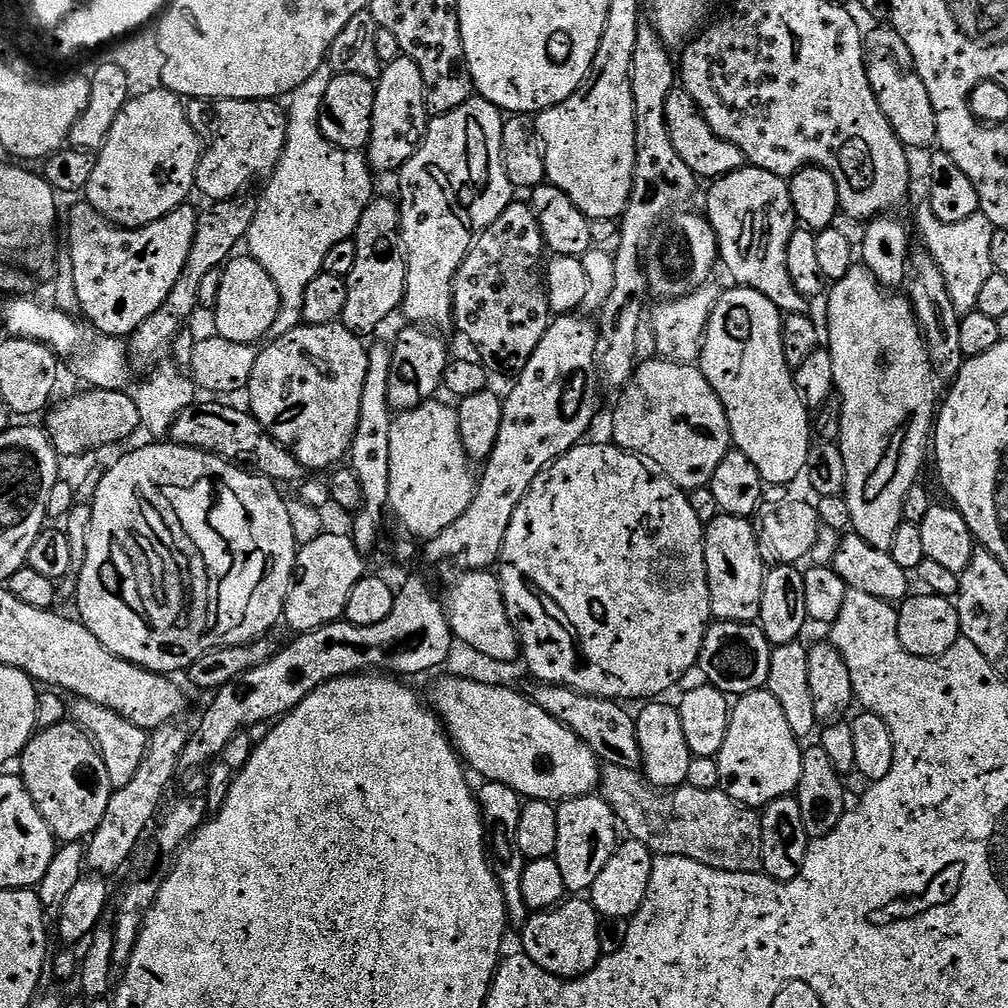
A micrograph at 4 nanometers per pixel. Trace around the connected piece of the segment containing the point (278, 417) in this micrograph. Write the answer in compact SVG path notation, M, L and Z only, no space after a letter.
M340 322L326 326L304 324L290 330L290 334L282 334L282 338L265 343L256 353L254 374L250 374L246 389L247 407L252 417L278 443L286 446L298 462L302 462L305 470L331 469L352 451L354 434L358 430L358 414L362 410L362 386L366 386L368 348L364 343L361 337Z

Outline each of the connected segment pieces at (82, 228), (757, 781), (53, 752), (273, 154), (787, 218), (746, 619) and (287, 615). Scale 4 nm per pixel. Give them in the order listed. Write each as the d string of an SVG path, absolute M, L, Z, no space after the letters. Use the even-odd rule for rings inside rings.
M81 202L76 204L69 210L69 220L66 222L66 229L70 232L69 246L71 257L74 260L74 283L78 294L78 302L80 303L79 311L84 312L83 319L93 324L97 328L101 337L117 337L128 338L133 332L138 330L138 326L142 326L142 322L146 322L146 318L150 318L150 314L154 314L154 310L158 310L158 306L162 306L170 298L170 294L174 290L174 284L178 282L178 278L184 273L186 262L190 258L190 246L194 246L194 232L196 230L197 209L192 209L191 203L182 205L178 210L174 210L170 214L166 214L166 218L162 218L158 222L148 224L145 228L117 228L102 214L98 214L98 210L94 210L91 204Z
M767 690L746 694L731 705L726 742L722 742L722 750L714 758L718 762L722 791L753 810L763 809L765 804L783 796L793 795L802 778L804 754L801 741L794 734L794 730L790 730L790 722L786 722L786 714L782 714L778 698L774 698L774 694L770 694Z
M71 722L55 724L33 735L18 757L19 764L18 772L28 788L30 798L34 798L42 818L46 818L57 841L87 841L102 822L102 814L106 814L106 806L110 806L110 798L114 791L110 774L106 774L106 762L101 758L96 745L93 744L92 737L87 736Z
M193 100L187 105L188 117L194 130L200 135L206 147L200 154L200 165L196 171L197 193L209 196L209 201L230 200L241 195L240 192L252 179L263 181L272 175L282 158L286 146L288 118L283 107L276 100Z
M745 166L725 176L718 176L707 185L708 209L706 215L712 229L716 231L718 256L725 268L733 276L735 283L741 288L758 290L782 314L805 314L809 311L809 297L803 296L794 286L790 278L790 270L786 262L786 252L790 246L790 238L796 232L798 221L796 211L790 202L788 180L783 176L775 176L761 168Z
M721 514L706 525L705 566L708 571L710 606L717 621L750 624L759 621L766 565L760 557L760 541L751 519Z
M325 530L314 542L299 545L296 554L296 574L292 588L284 603L283 623L293 628L293 633L312 632L327 624L335 624L344 616L350 590L366 574L365 557L355 548L351 535L339 536Z

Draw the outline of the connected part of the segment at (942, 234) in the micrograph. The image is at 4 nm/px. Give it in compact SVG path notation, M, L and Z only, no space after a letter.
M928 214L924 220L924 240L926 251L934 258L938 270L942 270L942 278L948 283L948 293L954 302L956 311L963 314L975 309L978 294L982 286L986 286L986 278L993 274L990 242L994 242L993 228L990 218L977 214L962 222L942 222L942 218Z

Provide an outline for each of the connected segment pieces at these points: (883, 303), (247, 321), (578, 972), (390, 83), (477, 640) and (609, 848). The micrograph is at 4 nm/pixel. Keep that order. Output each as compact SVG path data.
M854 266L846 274L846 278L835 281L827 289L826 301L828 300L828 328L826 324L826 347L832 355L834 362L834 382L838 389L840 406L840 453L846 466L846 482L844 492L850 506L850 518L855 535L860 536L870 546L874 546L883 552L889 551L894 542L894 534L904 518L904 499L910 494L910 486L914 486L921 479L920 471L924 468L924 455L930 452L930 437L934 432L934 425L938 415L938 396L936 400L937 373L934 365L928 359L928 345L924 343L924 333L920 331L920 323L916 321L916 315L912 309L912 302L904 294L893 294L874 278L874 274L863 266Z
M240 255L229 260L222 269L222 290L218 290L218 302L214 309L217 337L230 344L256 346L271 333L274 318L278 318L280 295L278 286L274 286L274 278L266 274L264 267L249 255Z
M568 898L544 911L533 911L522 926L524 932L523 955L529 956L542 970L555 976L575 978L585 976L600 961L598 930L601 917L584 898Z
M401 54L394 62L383 65L375 86L374 122L368 139L366 159L377 173L395 173L416 152L428 131L430 113L424 101L422 70L418 70L416 63L408 56Z
M492 570L465 571L457 575L456 585L448 592L446 611L453 637L468 648L473 648L488 660L512 664L521 659L520 641L508 617L499 575Z
M603 795L573 796L556 809L558 818L558 846L554 859L562 872L562 882L572 894L587 893L594 886L594 878L602 874L606 862L616 852L618 821Z

